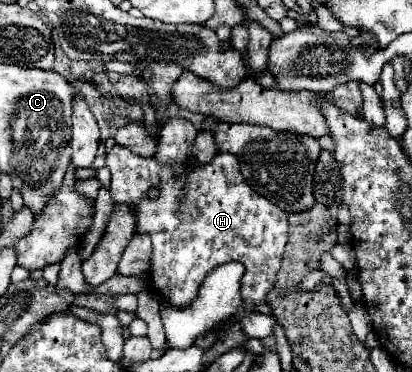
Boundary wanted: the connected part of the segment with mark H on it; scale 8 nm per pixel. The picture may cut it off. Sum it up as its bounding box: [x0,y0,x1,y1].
[106,145,288,311]

